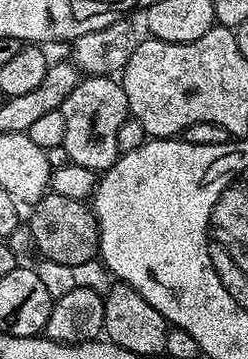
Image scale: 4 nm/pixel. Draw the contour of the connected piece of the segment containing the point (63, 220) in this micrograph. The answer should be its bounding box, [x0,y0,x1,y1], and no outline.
[27,192,101,264]

